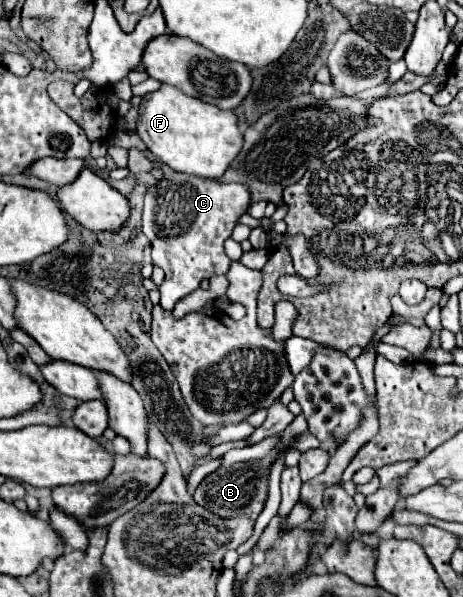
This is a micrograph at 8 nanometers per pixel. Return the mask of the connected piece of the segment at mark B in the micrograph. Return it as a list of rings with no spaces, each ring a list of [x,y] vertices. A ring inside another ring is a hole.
[[[268,454],[262,460],[250,460],[248,464],[246,462],[238,462],[238,464],[230,466],[224,472],[212,472],[196,488],[196,492],[194,492],[196,504],[200,504],[208,512],[212,512],[216,516],[222,516],[222,518],[248,516],[250,520],[256,520],[258,514],[264,508],[264,502],[266,502],[268,474],[270,474],[272,460],[274,460],[274,454]]]

